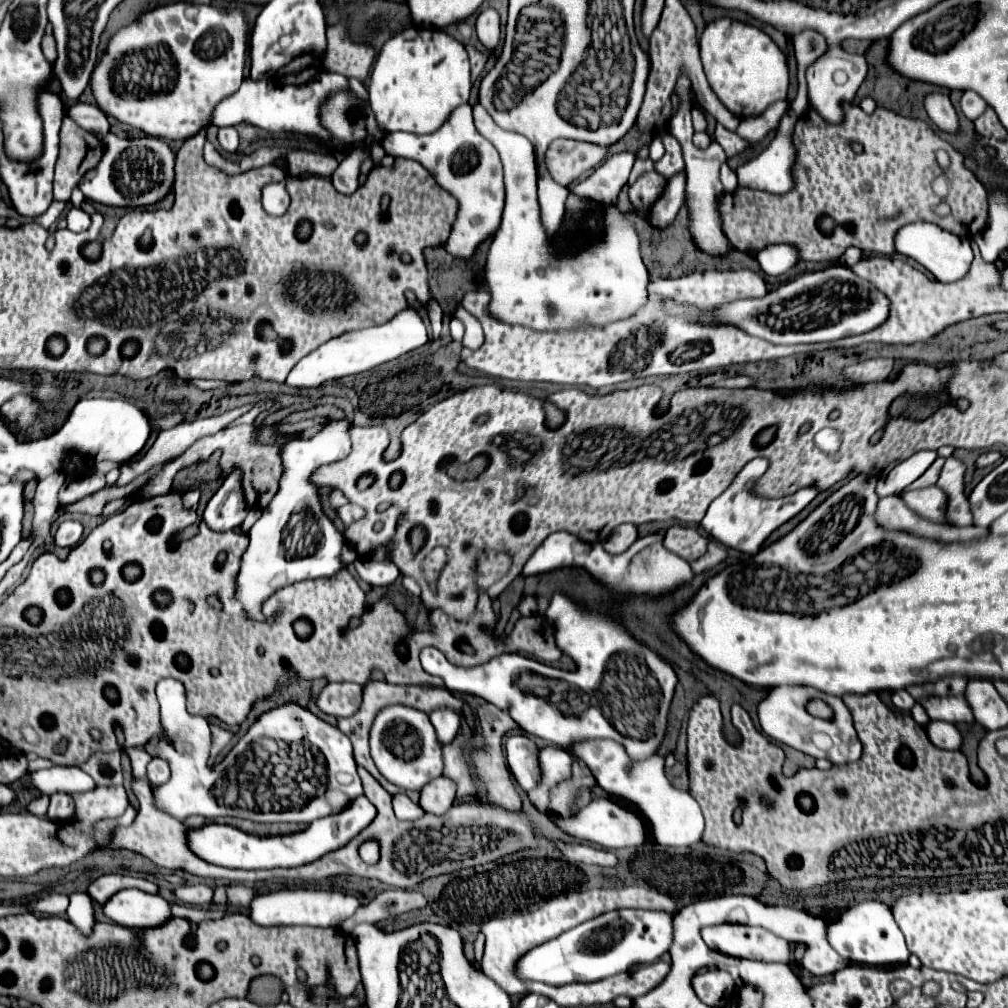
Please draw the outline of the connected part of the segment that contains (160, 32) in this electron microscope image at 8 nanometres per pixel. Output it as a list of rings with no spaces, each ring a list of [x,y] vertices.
[[[173,3],[119,29],[91,75],[97,107],[123,123],[165,141],[185,141],[213,125],[215,107],[245,79],[249,19],[241,9]]]

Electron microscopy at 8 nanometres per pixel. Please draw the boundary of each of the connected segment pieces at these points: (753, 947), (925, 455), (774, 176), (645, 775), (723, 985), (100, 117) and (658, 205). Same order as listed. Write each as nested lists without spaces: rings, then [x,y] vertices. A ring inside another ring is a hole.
[[[713,925],[703,929],[703,939],[711,949],[741,959],[759,961],[791,961],[791,947],[763,927],[749,925]]]
[[[919,451],[911,459],[905,459],[903,463],[895,465],[887,477],[879,479],[877,483],[879,497],[899,495],[907,485],[911,485],[915,479],[919,479],[929,469],[935,457],[937,457],[937,451]]]
[[[787,111],[779,123],[777,135],[771,141],[771,145],[767,147],[759,156],[755,157],[749,163],[741,165],[735,173],[737,173],[737,183],[742,187],[749,189],[759,189],[765,193],[773,193],[773,195],[785,195],[795,187],[795,177],[793,177],[793,163],[797,159],[797,149],[793,145],[793,129],[797,123],[797,115],[793,111]]]
[[[587,741],[583,745],[575,745],[573,753],[581,755],[583,761],[587,761],[589,769],[593,771],[597,783],[601,789],[605,789],[609,795],[627,799],[635,803],[645,821],[651,827],[651,833],[659,845],[665,847],[689,847],[701,839],[703,833],[703,815],[699,809],[699,803],[687,793],[671,787],[663,773],[663,757],[655,755],[649,757],[643,763],[633,763],[627,757],[625,749],[621,745],[615,745],[615,741]]]
[[[711,969],[705,973],[697,973],[693,977],[693,985],[695,985],[697,997],[709,1007],[723,1005],[727,997],[731,995],[731,991],[735,989],[733,977],[723,969]]]
[[[75,103],[73,107],[69,107],[69,117],[83,127],[89,133],[95,133],[99,137],[104,137],[110,131],[110,123],[108,118],[95,107],[95,105],[87,105],[87,103]]]
[[[679,171],[667,179],[661,197],[653,203],[653,209],[649,211],[649,227],[659,231],[671,227],[683,205],[683,199],[685,199],[685,171]]]

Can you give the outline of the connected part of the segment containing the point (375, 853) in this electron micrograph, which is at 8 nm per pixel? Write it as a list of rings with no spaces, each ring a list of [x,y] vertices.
[[[375,841],[365,843],[363,847],[360,847],[359,852],[361,859],[365,859],[367,863],[375,863],[379,859],[379,845]]]

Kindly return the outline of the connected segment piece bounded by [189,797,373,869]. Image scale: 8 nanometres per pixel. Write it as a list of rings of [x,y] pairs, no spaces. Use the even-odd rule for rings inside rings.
[[[357,797],[343,813],[323,817],[319,821],[313,821],[311,827],[301,831],[295,841],[295,835],[277,835],[277,837],[255,837],[249,833],[243,833],[231,825],[217,825],[209,823],[203,825],[203,829],[189,831],[191,849],[199,853],[209,863],[231,867],[231,869],[277,869],[277,867],[301,867],[307,863],[317,861],[319,857],[345,847],[353,837],[357,837],[369,823],[373,821],[373,803],[367,797]]]

